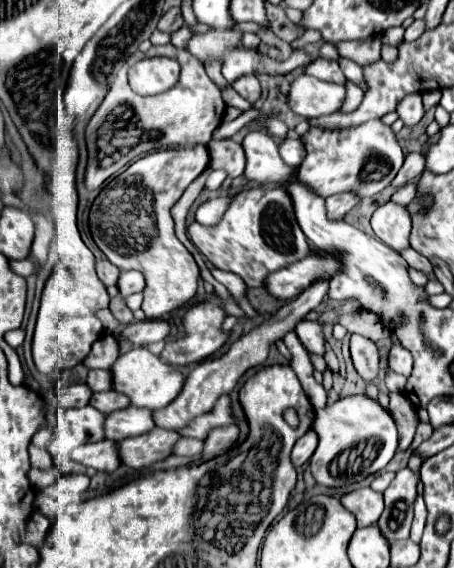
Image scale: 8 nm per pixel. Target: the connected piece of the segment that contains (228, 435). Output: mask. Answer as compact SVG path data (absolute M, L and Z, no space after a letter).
M238 425L218 427L218 429L210 431L210 435L206 437L202 457L204 459L214 459L214 457L222 455L224 451L228 451L230 447L234 447L238 441L240 441L240 429L238 429Z

